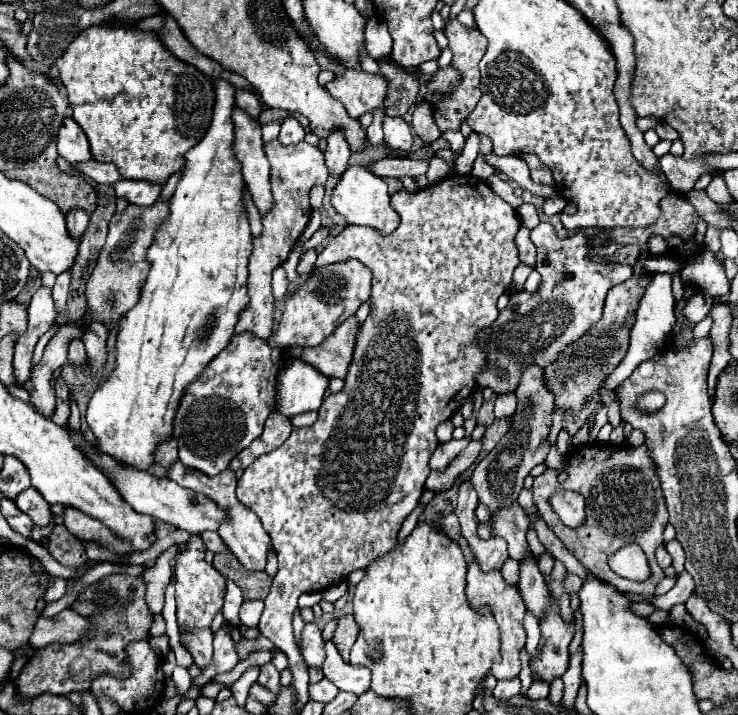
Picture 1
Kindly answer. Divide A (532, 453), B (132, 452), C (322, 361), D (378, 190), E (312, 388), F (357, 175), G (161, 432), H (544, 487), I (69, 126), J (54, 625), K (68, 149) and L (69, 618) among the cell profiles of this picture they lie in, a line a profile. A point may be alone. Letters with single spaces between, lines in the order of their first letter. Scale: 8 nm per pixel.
A
B G
C
D F
E
H
I K
J L

